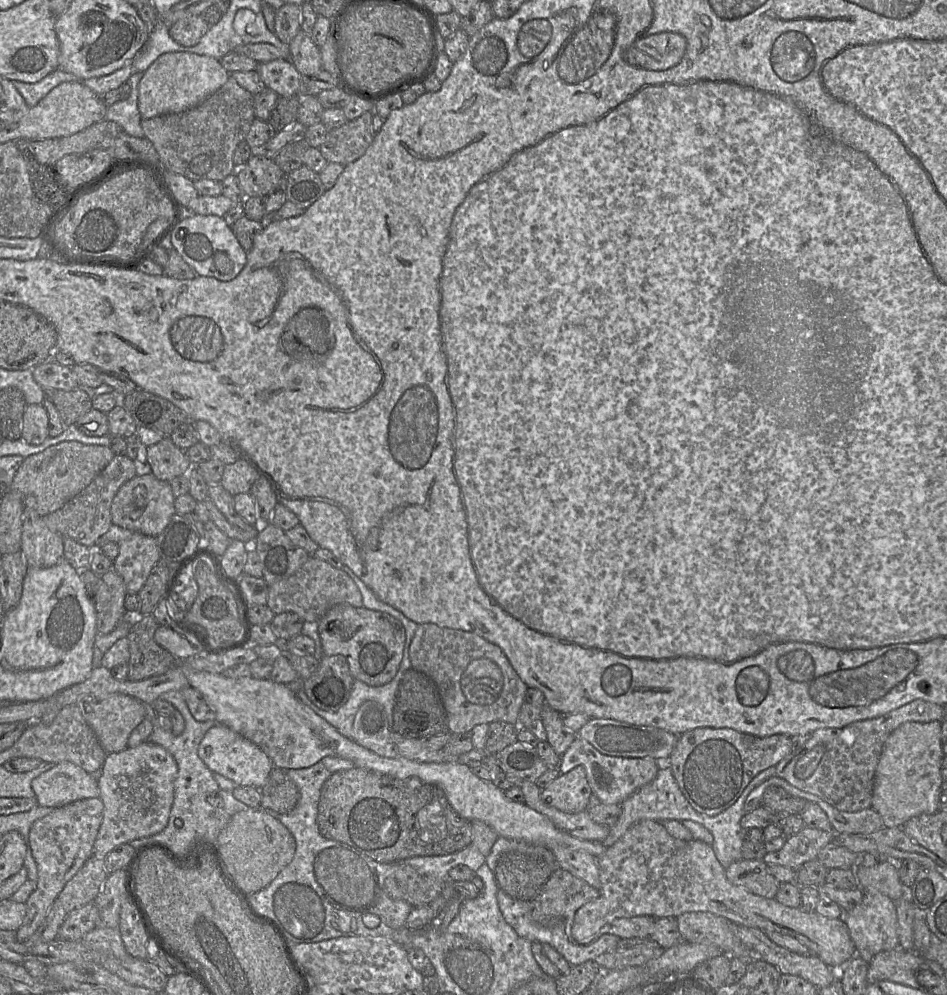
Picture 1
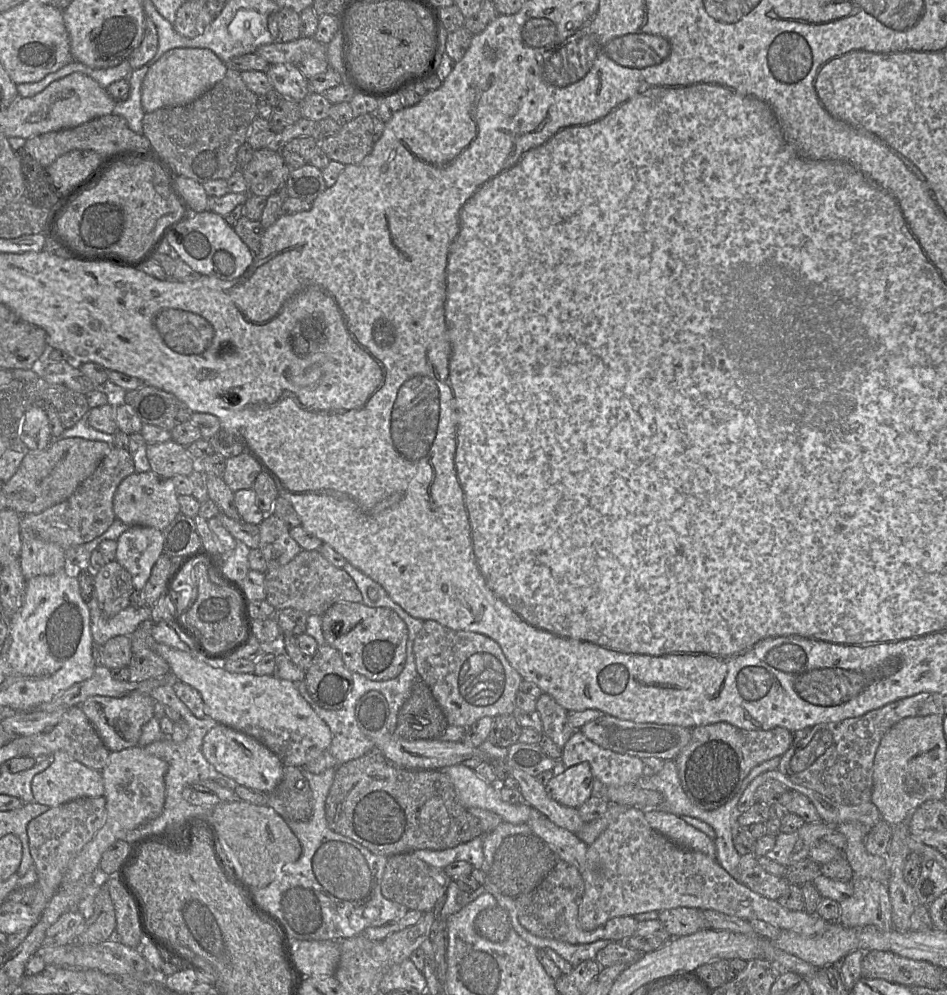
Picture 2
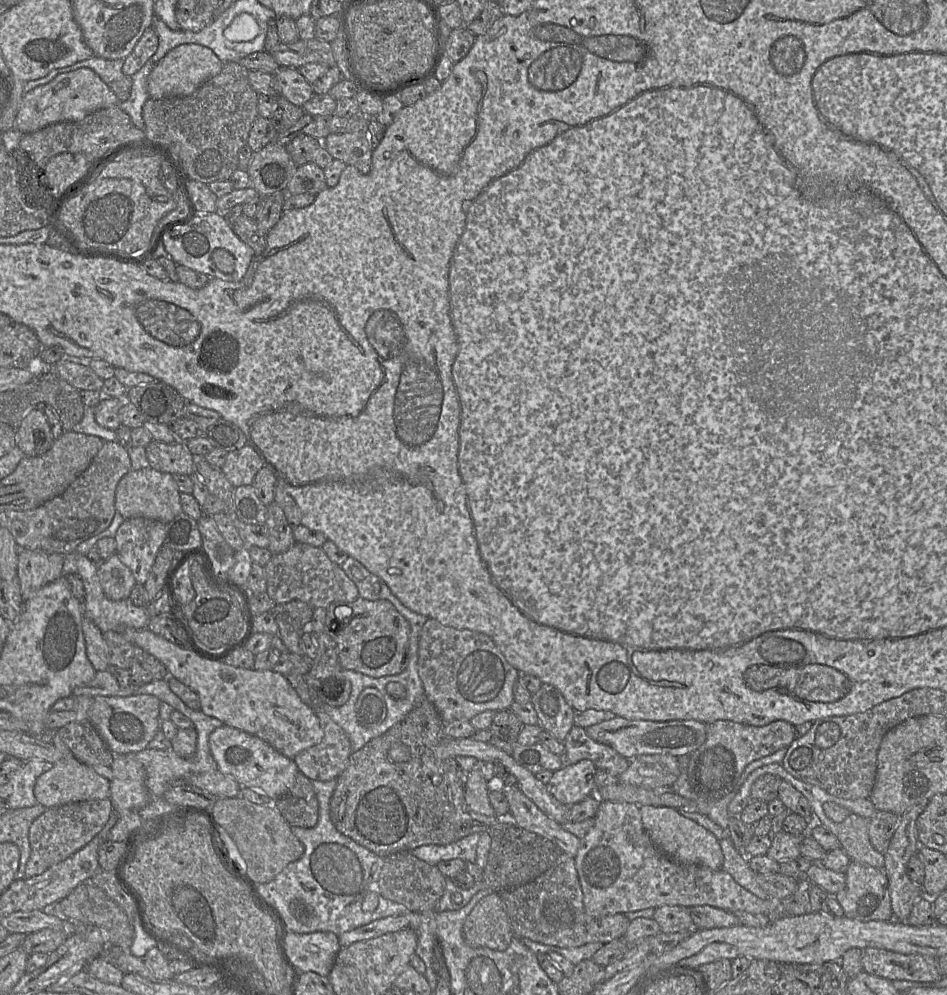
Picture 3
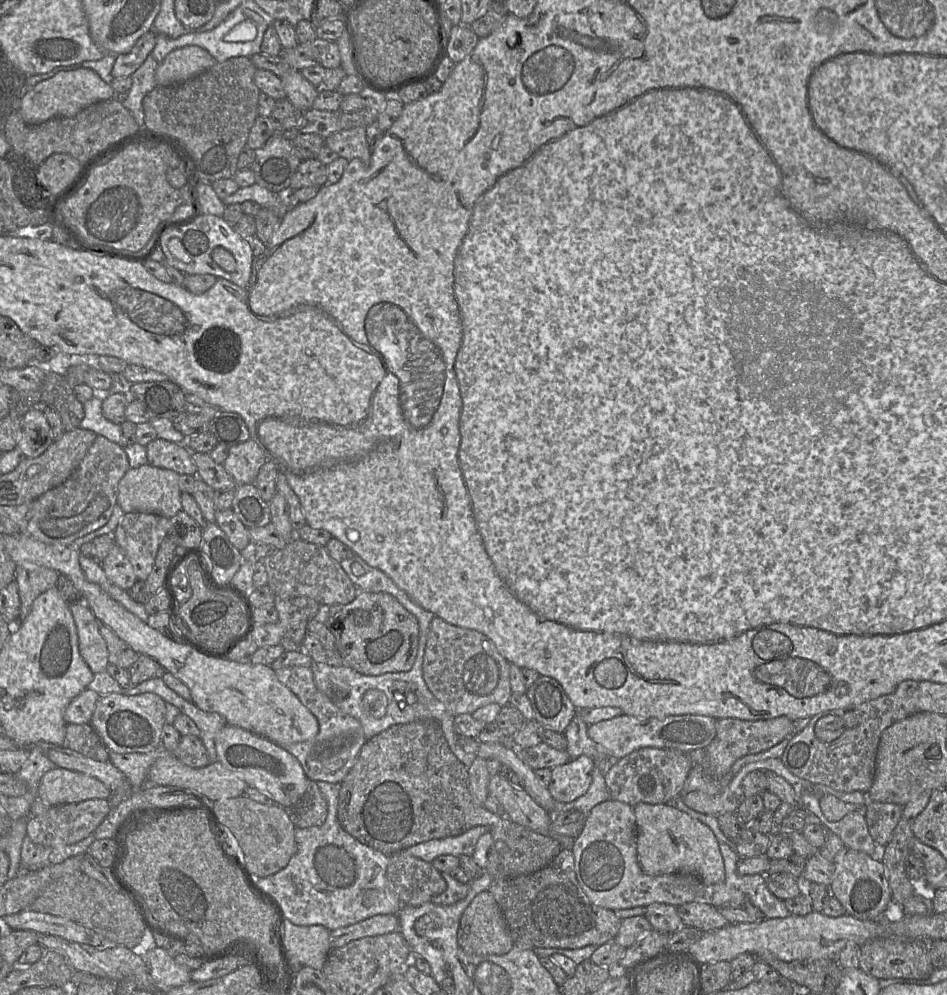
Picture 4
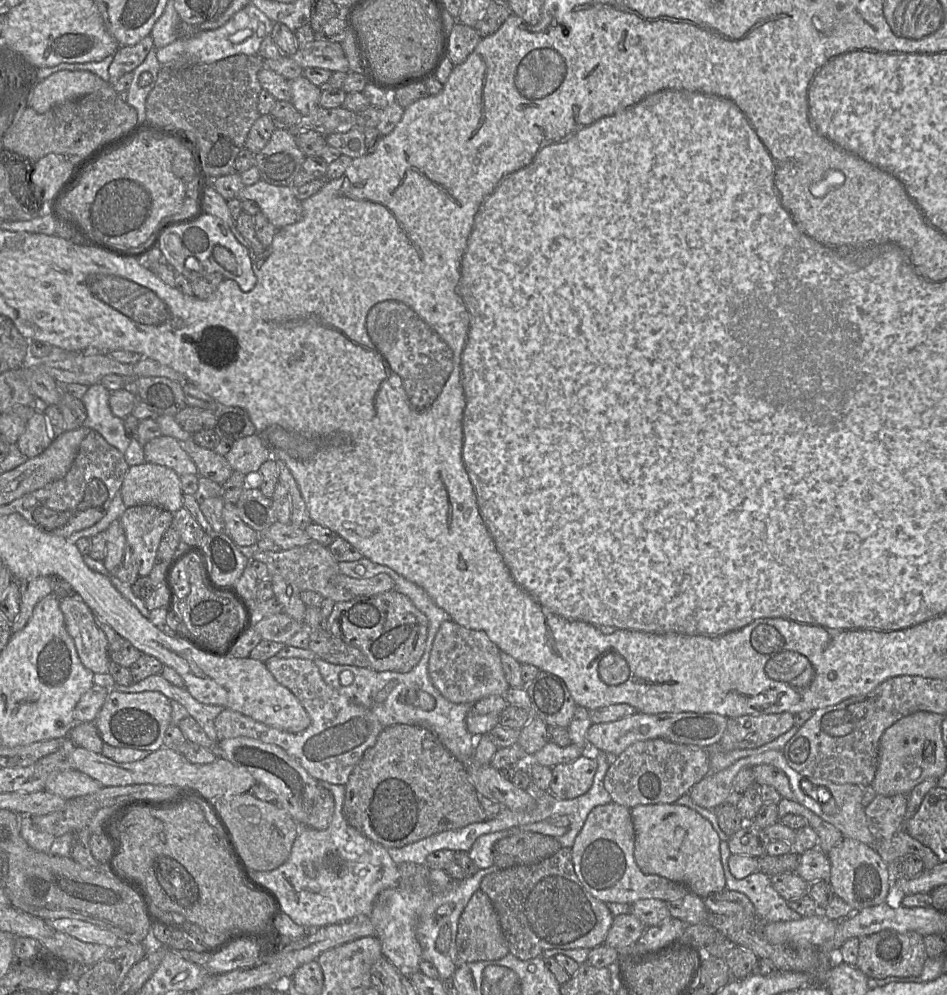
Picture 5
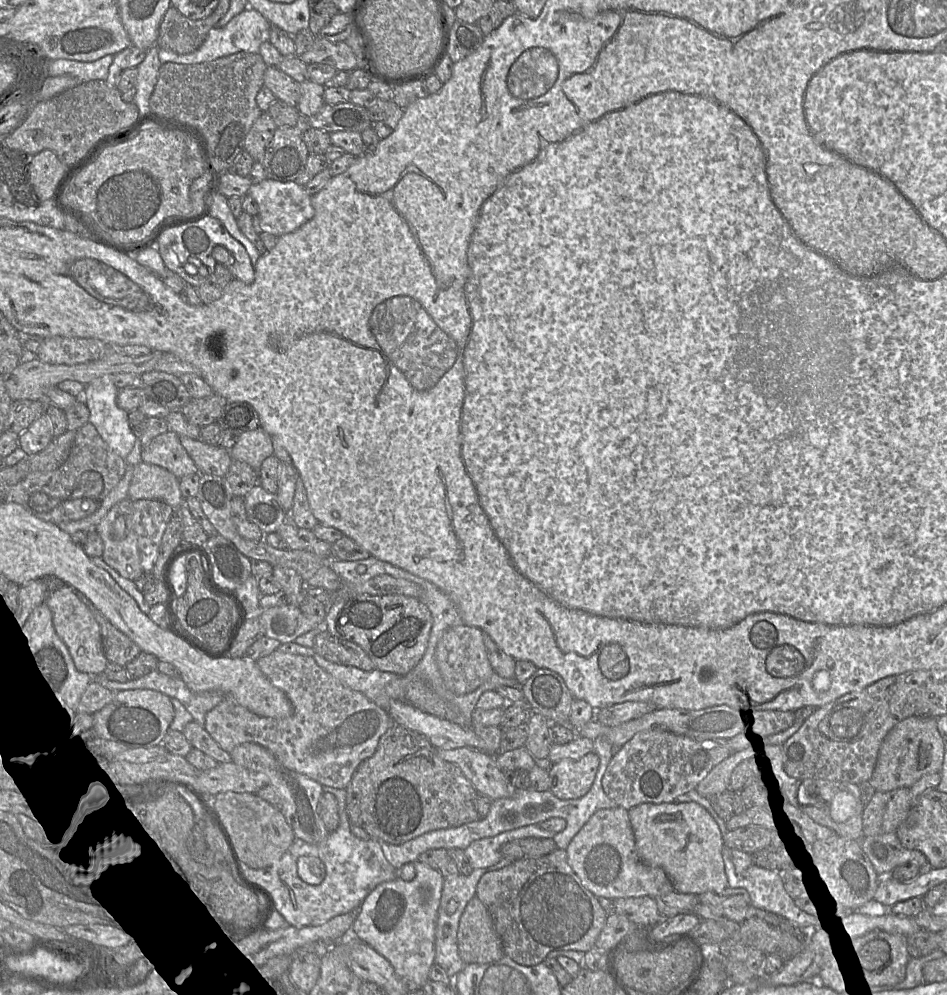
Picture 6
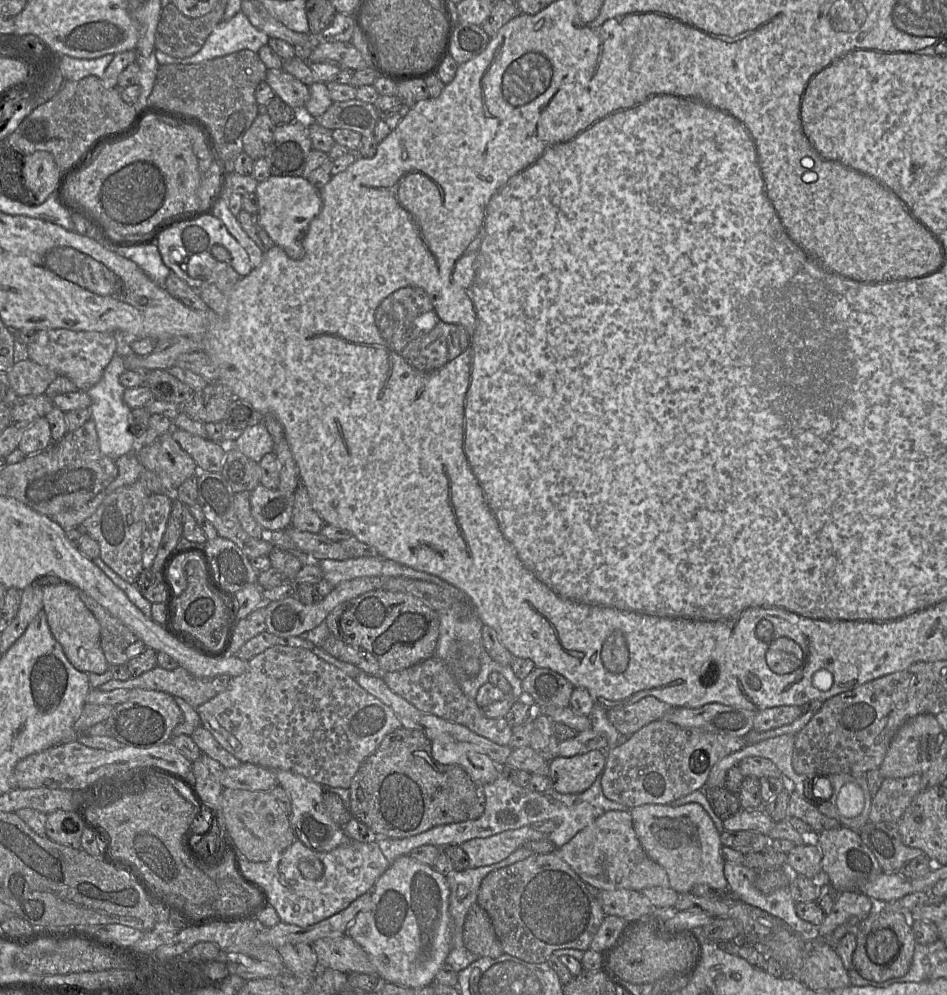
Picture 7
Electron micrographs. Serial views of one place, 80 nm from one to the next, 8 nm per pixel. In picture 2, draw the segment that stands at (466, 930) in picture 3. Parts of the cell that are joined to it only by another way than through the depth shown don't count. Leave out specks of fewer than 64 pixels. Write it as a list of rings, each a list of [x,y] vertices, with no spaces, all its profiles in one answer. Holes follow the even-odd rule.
[[[498,905],[485,909],[476,917],[475,929],[480,936],[492,942],[503,942],[511,930],[509,914]]]

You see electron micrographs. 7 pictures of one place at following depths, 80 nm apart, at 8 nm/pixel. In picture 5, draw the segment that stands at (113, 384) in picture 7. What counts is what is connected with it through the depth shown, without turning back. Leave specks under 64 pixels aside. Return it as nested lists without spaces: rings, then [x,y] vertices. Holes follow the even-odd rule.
[[[101,383],[88,387],[87,392],[80,399],[87,411],[82,426],[98,432],[108,444],[124,455],[131,439],[125,433],[123,419],[111,412],[109,396],[110,392]]]

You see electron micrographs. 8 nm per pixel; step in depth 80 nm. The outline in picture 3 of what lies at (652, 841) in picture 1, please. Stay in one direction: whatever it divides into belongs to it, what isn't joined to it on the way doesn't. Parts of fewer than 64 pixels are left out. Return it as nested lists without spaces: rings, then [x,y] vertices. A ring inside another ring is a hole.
[[[601,801],[599,808],[595,814],[594,825],[589,830],[589,832],[585,835],[585,837],[581,840],[580,847],[578,849],[577,854],[575,855],[575,866],[579,878],[579,882],[582,888],[583,893],[583,904],[585,911],[594,917],[602,917],[613,914],[625,914],[627,912],[633,912],[648,908],[658,908],[660,906],[685,906],[685,907],[693,907],[693,906],[703,906],[708,905],[712,907],[716,907],[728,912],[737,912],[737,911],[745,911],[753,914],[763,914],[769,917],[771,920],[775,920],[776,918],[784,915],[784,911],[779,907],[780,901],[771,900],[763,900],[758,898],[756,895],[752,894],[748,890],[744,889],[740,885],[738,885],[734,879],[723,870],[714,871],[707,867],[701,865],[689,865],[689,864],[679,864],[658,851],[655,845],[652,843],[648,834],[646,833],[640,813],[640,806],[634,803],[626,803],[626,802],[611,802],[611,801]]]

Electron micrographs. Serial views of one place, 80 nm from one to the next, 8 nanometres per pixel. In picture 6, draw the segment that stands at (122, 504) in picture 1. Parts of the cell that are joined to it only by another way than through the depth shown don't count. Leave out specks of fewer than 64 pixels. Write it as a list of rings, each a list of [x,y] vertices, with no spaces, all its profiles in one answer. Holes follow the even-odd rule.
[[[143,462],[134,466],[128,499],[159,500],[173,509],[179,508],[184,501],[175,475],[162,467]]]

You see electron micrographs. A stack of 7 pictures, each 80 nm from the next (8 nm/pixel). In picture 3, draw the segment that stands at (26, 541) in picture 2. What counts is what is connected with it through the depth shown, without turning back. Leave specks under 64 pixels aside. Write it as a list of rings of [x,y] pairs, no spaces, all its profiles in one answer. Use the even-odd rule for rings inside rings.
[[[19,548],[17,577],[20,581],[23,602],[28,600],[41,587],[60,578],[63,575],[63,564],[64,555]]]

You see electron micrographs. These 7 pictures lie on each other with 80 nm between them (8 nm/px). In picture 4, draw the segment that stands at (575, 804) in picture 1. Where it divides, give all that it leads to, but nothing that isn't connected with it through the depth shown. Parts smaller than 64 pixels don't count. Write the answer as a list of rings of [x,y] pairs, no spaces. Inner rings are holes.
[[[582,755],[551,768],[547,789],[553,799],[568,803],[584,795],[592,783],[594,766],[595,761],[592,758]]]

